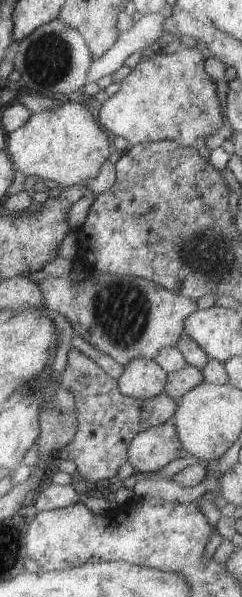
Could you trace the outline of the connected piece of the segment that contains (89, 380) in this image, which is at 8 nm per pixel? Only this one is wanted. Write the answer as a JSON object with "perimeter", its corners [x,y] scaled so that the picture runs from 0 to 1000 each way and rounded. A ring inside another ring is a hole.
{"perimeter":[[[298,583],[277,590],[269,620],[244,635],[252,647],[285,653],[306,667],[318,719],[302,737],[244,750],[231,765],[298,772],[343,809],[479,801],[483,786],[525,774],[525,750],[541,737],[574,724],[702,707],[731,683],[674,657],[599,670],[508,663],[479,637],[442,631],[376,600]],[[335,631],[355,635],[355,643],[318,640]]]}

